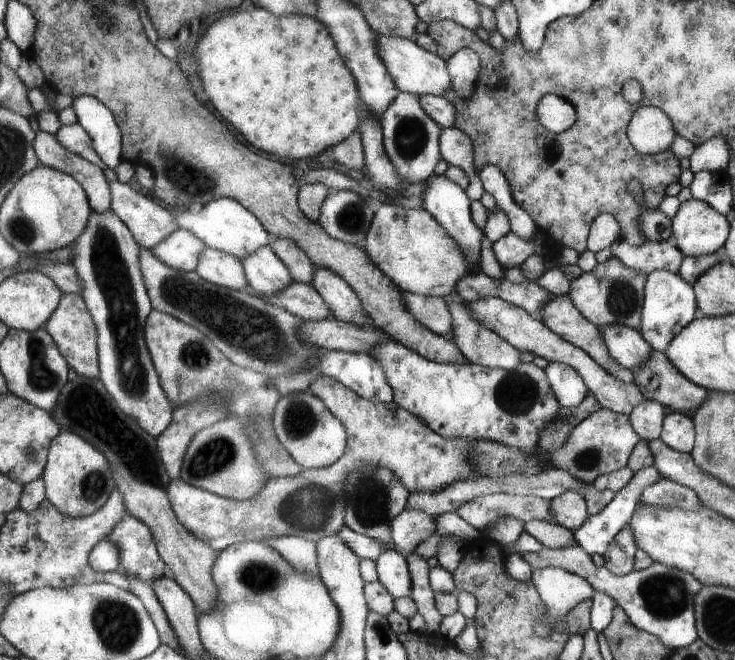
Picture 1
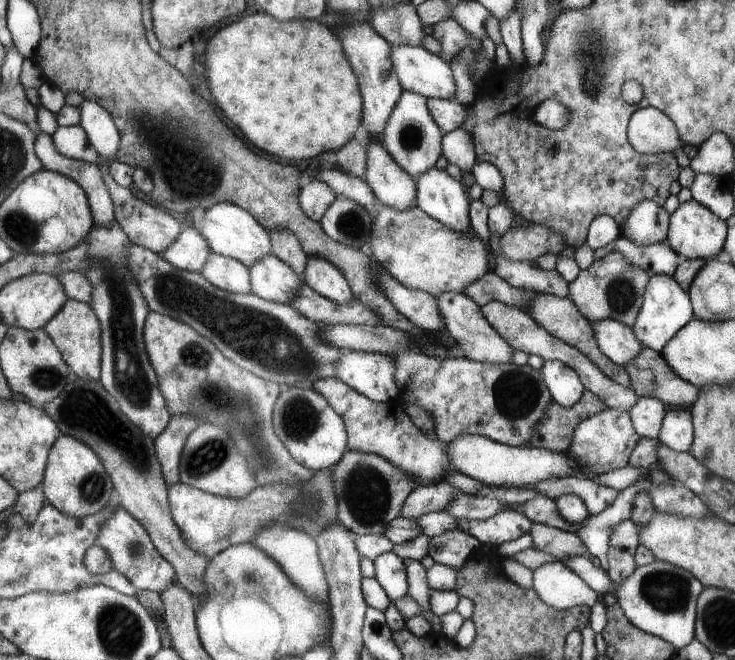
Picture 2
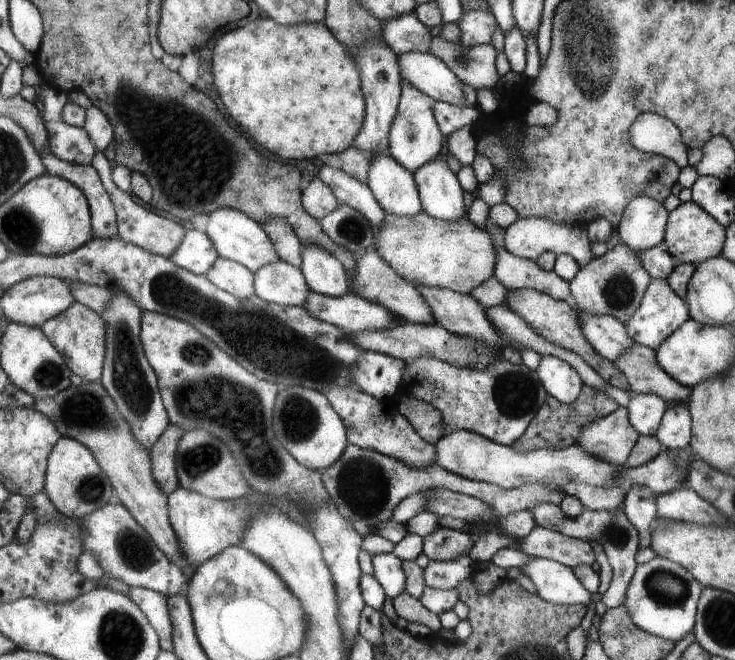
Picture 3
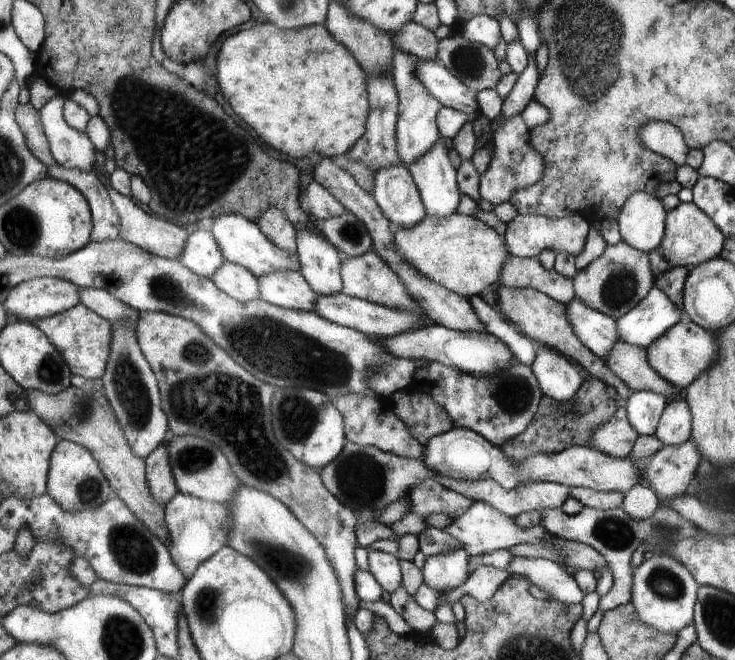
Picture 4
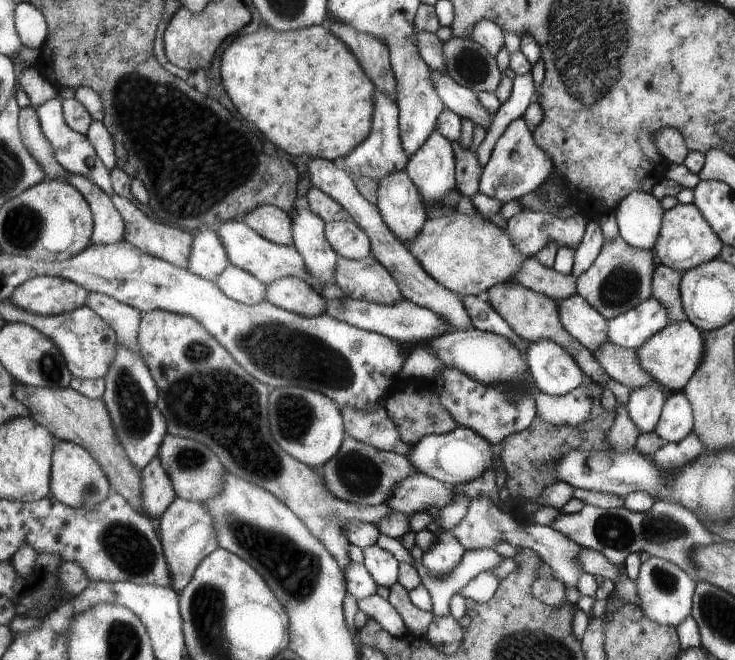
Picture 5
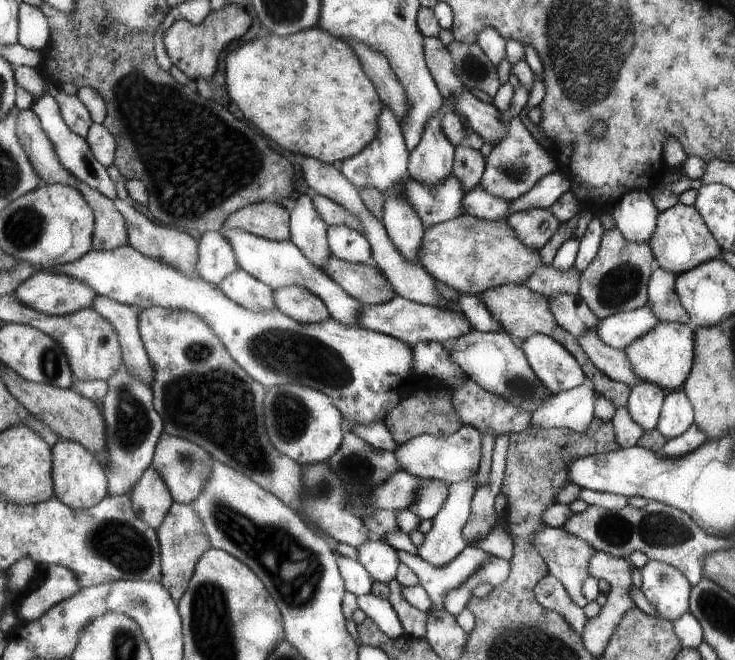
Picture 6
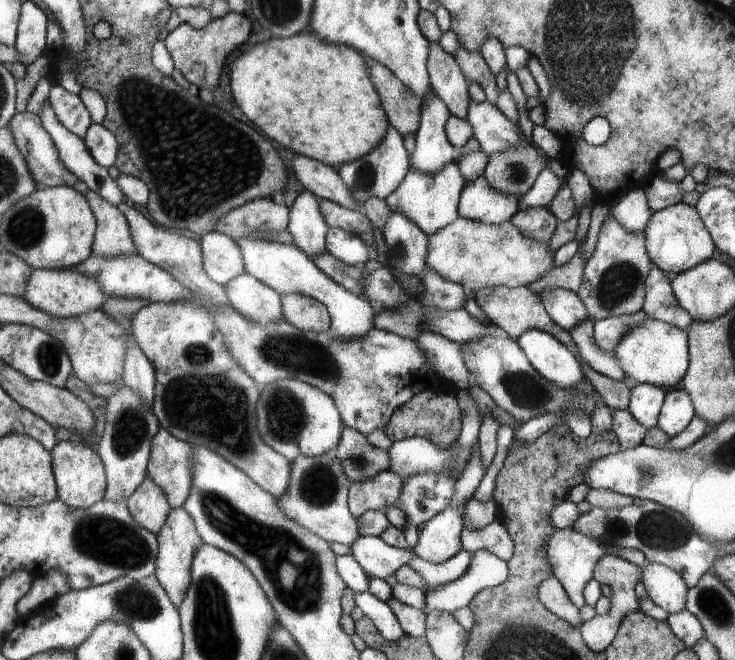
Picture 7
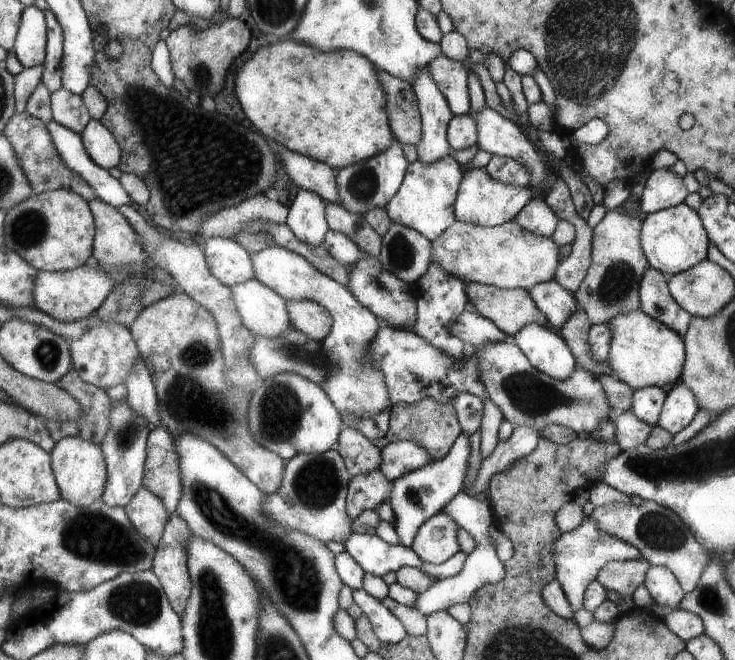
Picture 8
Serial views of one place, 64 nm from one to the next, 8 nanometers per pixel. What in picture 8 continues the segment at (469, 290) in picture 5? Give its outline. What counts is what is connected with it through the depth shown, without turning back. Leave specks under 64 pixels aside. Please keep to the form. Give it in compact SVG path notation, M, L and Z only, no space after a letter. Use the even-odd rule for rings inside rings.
M514 220L496 227L453 221L435 240L429 242L430 260L456 276L464 284L479 283L500 289L528 291L536 284L551 281L561 262L559 247L551 237L537 236Z

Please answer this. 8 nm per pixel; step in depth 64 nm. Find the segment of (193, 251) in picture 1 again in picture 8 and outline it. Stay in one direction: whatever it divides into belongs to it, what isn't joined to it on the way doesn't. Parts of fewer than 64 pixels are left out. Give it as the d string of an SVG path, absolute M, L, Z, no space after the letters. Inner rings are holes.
M223 237L208 238L202 246L209 270L230 288L254 278L250 254L235 241Z

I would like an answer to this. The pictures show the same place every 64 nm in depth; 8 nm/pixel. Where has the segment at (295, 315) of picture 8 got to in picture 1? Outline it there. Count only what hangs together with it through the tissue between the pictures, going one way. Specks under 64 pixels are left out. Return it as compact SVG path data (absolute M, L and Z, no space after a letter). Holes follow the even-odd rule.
M269 246L258 249L253 255L241 259L248 286L261 297L277 295L293 282L284 261Z

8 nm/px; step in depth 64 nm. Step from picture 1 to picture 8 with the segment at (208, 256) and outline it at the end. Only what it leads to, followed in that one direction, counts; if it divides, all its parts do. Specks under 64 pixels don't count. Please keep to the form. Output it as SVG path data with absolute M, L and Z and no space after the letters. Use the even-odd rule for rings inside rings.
M249 279L244 283L237 283L230 288L232 290L232 299L240 314L242 324L245 329L249 329L253 335L259 335L267 338L275 338L285 331L293 330L292 322L288 309L286 308L286 300L279 296L275 291L267 288L260 281Z

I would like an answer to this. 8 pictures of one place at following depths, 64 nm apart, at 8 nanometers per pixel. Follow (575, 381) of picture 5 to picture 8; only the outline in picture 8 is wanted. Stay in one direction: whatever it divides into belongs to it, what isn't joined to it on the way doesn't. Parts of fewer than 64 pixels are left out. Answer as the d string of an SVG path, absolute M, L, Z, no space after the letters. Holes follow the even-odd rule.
M528 322L509 341L523 354L529 364L554 379L567 378L576 368L576 357L557 331L545 325Z

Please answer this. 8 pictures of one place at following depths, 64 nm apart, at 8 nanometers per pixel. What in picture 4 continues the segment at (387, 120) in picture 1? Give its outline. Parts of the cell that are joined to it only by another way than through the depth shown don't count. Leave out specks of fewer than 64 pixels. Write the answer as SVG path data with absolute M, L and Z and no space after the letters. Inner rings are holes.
M395 49L392 56L392 81L399 97L399 116L396 120L396 151L406 167L414 163L419 156L428 151L439 138L439 129L436 127L436 115L443 106L425 85L416 77L416 57Z

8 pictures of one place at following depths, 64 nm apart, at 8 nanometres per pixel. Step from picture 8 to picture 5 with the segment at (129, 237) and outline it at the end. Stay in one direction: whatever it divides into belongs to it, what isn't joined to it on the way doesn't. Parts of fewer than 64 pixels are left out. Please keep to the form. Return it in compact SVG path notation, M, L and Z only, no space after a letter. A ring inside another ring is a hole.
M68 172L67 182L78 188L89 201L94 212L95 228L92 242L95 245L114 245L124 235L124 221L112 196L89 177Z

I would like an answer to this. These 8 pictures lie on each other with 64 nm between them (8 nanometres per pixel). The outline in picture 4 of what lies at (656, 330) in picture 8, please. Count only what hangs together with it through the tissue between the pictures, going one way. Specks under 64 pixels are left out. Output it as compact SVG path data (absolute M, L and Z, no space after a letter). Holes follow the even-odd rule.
M679 319L644 348L648 365L653 372L682 391L716 361L716 334L697 326L691 320Z

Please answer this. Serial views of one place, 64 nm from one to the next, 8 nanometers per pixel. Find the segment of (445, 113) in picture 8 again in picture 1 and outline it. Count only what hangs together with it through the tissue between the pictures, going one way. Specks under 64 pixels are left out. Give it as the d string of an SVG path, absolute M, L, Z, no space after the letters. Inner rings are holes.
M431 174L424 181L425 188L422 192L421 202L422 208L425 209L432 217L434 217L448 235L458 244L461 252L464 254L466 263L470 266L468 274L479 272L480 262L480 246L481 246L481 230L475 227L469 215L470 200L465 195L465 191L455 182L447 179L443 174Z

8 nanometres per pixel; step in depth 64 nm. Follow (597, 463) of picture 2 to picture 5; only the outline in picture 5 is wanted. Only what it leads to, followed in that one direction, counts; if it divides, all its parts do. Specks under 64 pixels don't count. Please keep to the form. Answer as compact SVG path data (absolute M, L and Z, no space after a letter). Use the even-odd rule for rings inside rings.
M619 404L615 408L615 417L612 422L612 428L608 431L606 439L610 448L615 452L623 452L632 449L641 432L628 416L626 405Z

